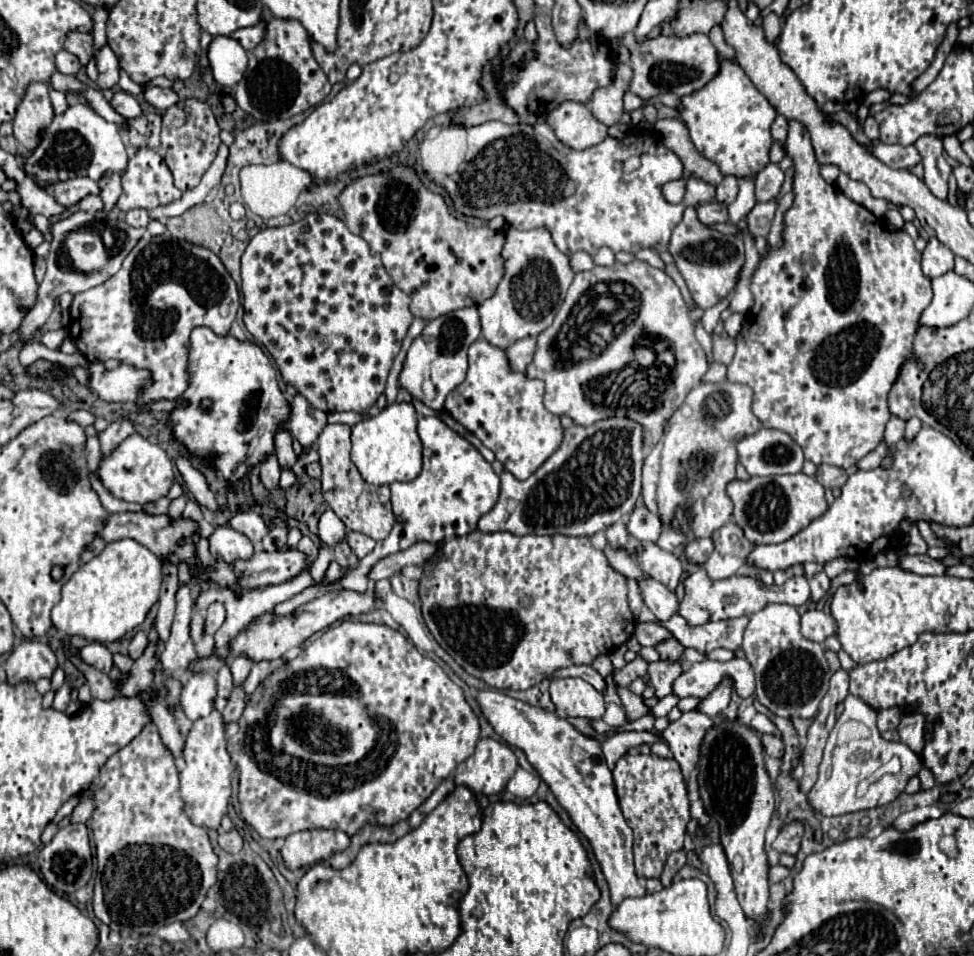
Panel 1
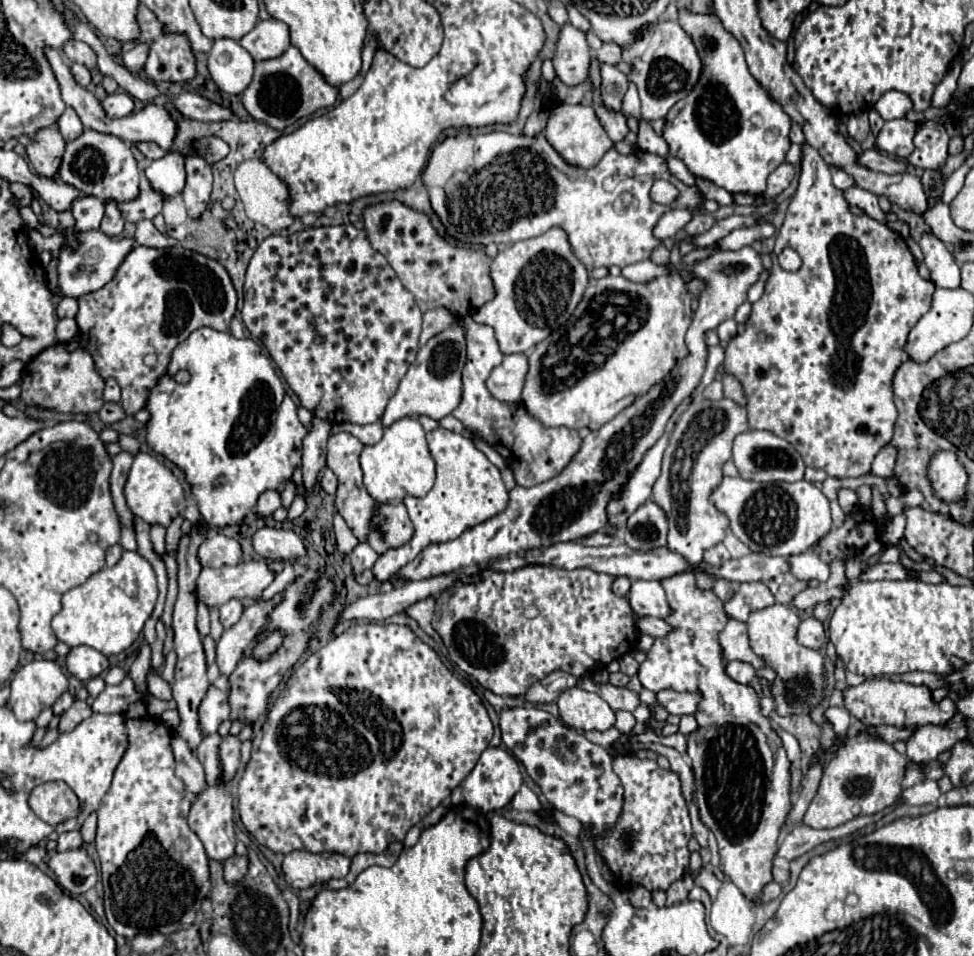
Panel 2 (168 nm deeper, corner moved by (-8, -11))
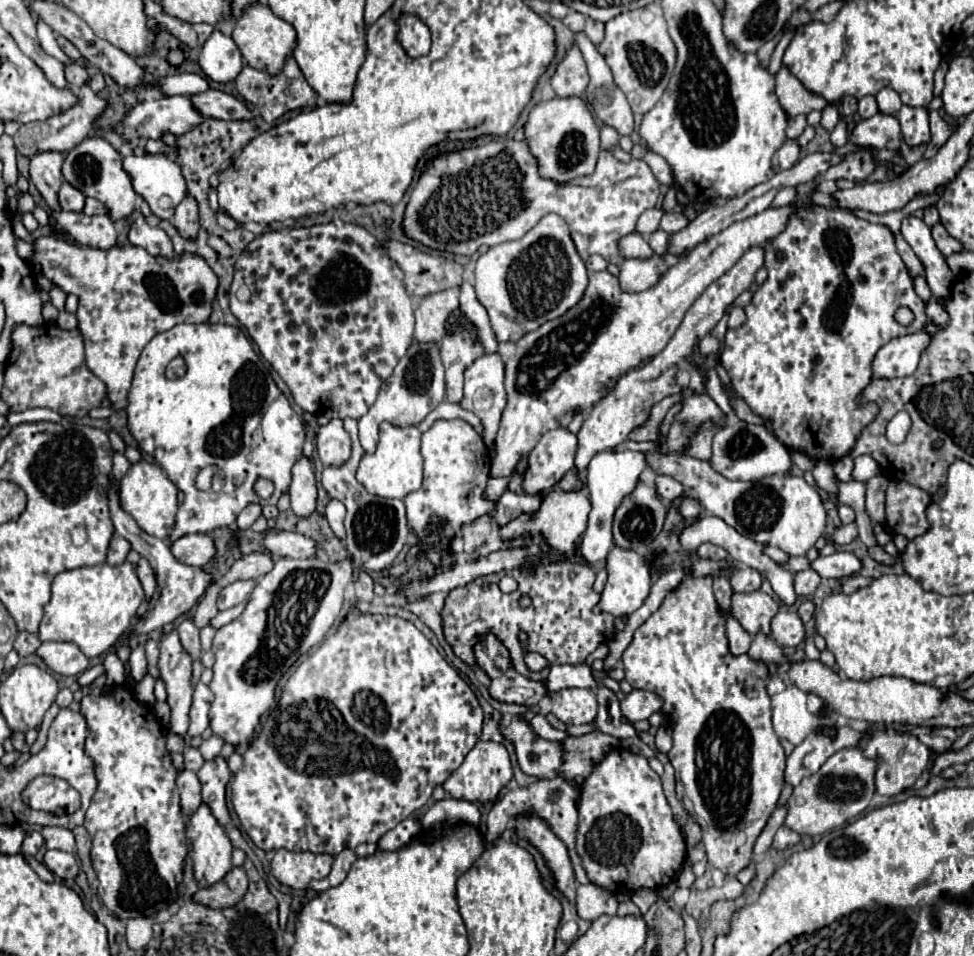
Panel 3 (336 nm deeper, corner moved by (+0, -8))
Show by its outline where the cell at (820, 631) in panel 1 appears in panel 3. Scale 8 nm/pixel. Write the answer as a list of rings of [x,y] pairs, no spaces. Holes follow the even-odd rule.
[[[781,608],[771,620],[771,634],[779,646],[799,646],[805,640],[805,624],[797,612]]]

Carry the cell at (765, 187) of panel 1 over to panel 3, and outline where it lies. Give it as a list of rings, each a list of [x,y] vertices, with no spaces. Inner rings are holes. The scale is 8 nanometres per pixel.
[[[787,140],[773,156],[771,160],[771,168],[773,172],[783,172],[783,170],[789,170],[795,162],[799,160],[799,146],[795,140]]]

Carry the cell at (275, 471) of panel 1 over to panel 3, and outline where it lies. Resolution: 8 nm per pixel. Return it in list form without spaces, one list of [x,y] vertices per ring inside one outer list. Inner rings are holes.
[[[249,504],[237,518],[239,528],[251,528],[251,524],[261,516],[261,506],[259,504]]]

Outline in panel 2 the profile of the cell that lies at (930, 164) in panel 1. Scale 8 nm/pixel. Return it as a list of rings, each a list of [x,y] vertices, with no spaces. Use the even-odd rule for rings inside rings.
[[[917,121],[919,131],[915,133],[915,151],[907,157],[909,163],[921,169],[937,169],[947,159],[949,135],[941,123],[935,121]]]

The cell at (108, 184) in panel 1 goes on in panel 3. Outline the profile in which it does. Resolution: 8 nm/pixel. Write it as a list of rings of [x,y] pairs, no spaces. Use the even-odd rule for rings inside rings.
[[[67,214],[67,232],[81,246],[91,248],[111,248],[117,240],[117,230],[109,216],[87,216],[87,214]]]

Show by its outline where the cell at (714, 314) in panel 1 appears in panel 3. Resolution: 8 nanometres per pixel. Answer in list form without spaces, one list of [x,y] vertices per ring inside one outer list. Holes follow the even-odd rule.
[[[599,452],[597,456],[593,456],[589,470],[587,470],[587,488],[589,488],[589,500],[591,500],[591,512],[589,512],[589,520],[587,520],[587,530],[583,534],[583,542],[579,552],[585,556],[589,566],[601,564],[609,550],[613,548],[613,536],[611,536],[611,526],[613,526],[613,516],[615,510],[621,506],[623,498],[629,496],[637,484],[639,484],[639,476],[641,472],[647,468],[647,456],[643,452],[629,452],[631,456],[627,456],[625,452]]]

